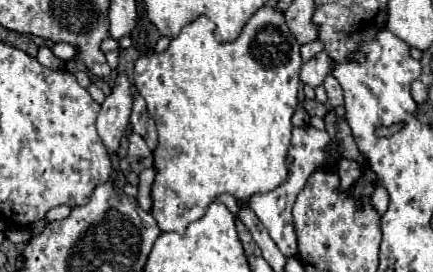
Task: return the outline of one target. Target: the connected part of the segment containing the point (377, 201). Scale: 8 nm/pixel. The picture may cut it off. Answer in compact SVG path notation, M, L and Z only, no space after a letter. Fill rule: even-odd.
M376 187L376 191L374 191L372 197L370 197L370 205L376 207L376 211L378 211L380 215L386 213L386 209L388 209L388 193L386 193L384 187Z

